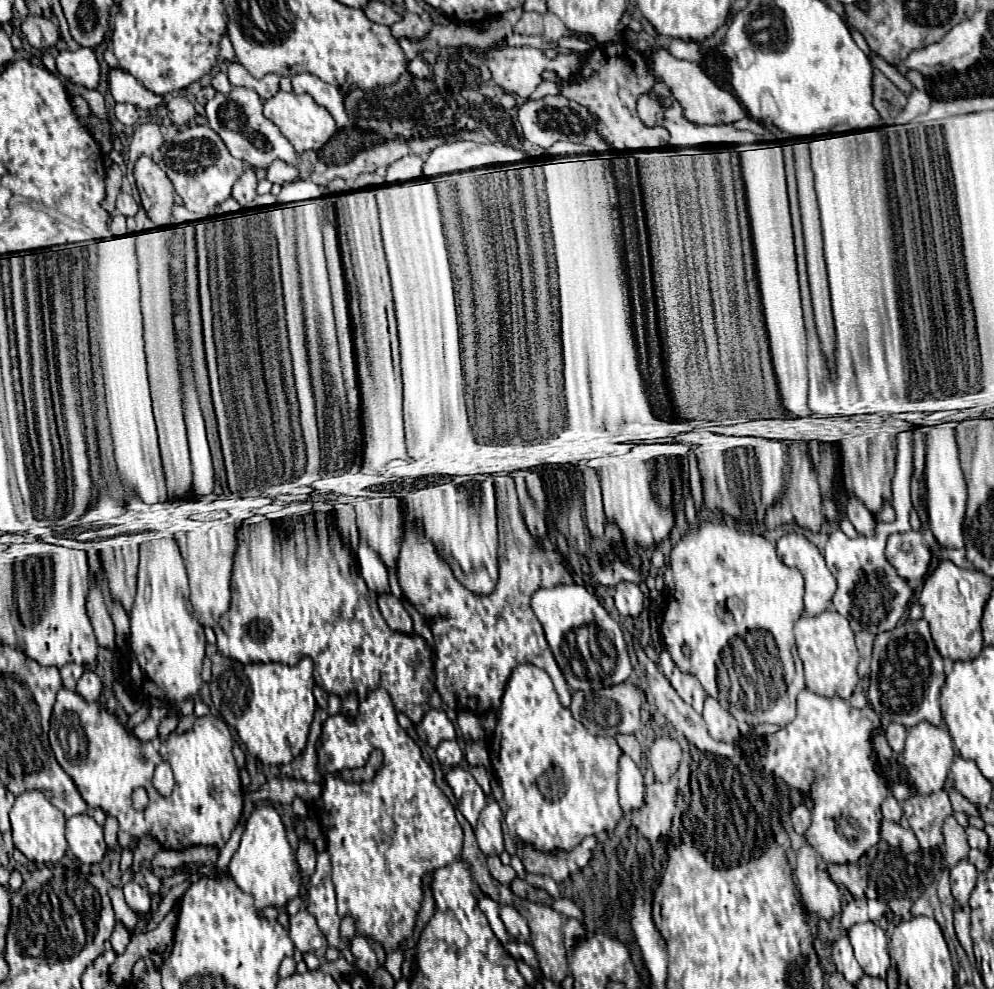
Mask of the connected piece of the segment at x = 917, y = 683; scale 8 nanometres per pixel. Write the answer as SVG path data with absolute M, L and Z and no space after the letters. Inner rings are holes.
M925 619L901 621L893 631L879 633L875 637L871 661L871 687L867 697L885 725L891 721L907 727L913 727L919 721L941 725L943 717L939 709L939 689L943 683L943 657L939 655L933 643L929 623Z

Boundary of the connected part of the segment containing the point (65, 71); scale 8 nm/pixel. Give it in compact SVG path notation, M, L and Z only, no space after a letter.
M79 47L77 51L61 51L57 55L57 71L87 89L95 89L99 83L99 63L91 49Z

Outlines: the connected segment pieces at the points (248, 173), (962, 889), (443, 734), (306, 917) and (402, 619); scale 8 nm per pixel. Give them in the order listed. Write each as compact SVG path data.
M245 169L245 173L237 179L237 183L233 185L233 199L239 203L239 205L247 205L251 203L257 193L257 177L255 177L255 171L253 169Z
M967 859L959 861L953 869L951 869L951 893L955 899L955 909L967 909L969 907L969 895L975 887L975 879L977 879L977 869L967 863Z
M429 709L429 711L423 715L421 727L425 729L427 743L429 743L429 747L433 747L433 749L435 749L441 741L445 741L445 739L455 739L455 727L453 727L453 723L449 721L449 717L445 715L445 711L441 711L441 709Z
M299 911L289 919L289 935L301 953L319 954L326 946L326 939L317 927L317 921L307 911Z
M393 595L381 597L379 609L381 609L381 615L385 617L389 629L393 629L397 633L413 635L413 621L397 597L393 597Z

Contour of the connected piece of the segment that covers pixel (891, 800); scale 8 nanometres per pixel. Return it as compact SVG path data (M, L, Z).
M887 797L885 803L881 805L881 811L883 811L883 819L885 819L885 821L891 821L891 823L899 823L899 821L901 821L903 809L901 809L901 805L895 801L895 797Z

